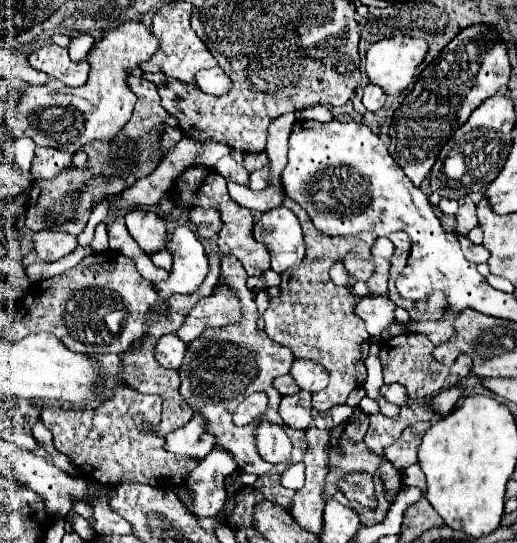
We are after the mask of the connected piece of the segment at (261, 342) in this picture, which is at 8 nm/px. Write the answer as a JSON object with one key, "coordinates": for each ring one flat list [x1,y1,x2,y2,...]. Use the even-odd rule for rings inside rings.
{"coordinates":[[224,256,222,258,222,278,220,282,226,282,228,286,234,286,238,298,242,298,242,312,244,318,240,324,234,326,224,326,224,328,214,328,206,330,200,338,188,344,188,352,182,364,182,370,178,370,182,386,180,392,186,398,186,402,192,406,194,412,202,412,206,418,206,430,216,436,216,446,230,450,238,462,238,470,246,470,248,474,282,474,288,466,302,462,305,452,308,450,306,441,306,430,292,430,281,420,278,409,281,400,277,400,275,394,280,394,273,386,274,376,290,374,290,366,294,362,292,352,286,346,280,346,278,342,272,342,264,330,256,326,258,322,258,308,254,304,254,294,246,288,246,270,234,256],[242,384,248,384,246,390,240,390],[254,390,264,391,269,399,269,407,265,418,277,423,288,434,288,438,293,443,288,462,284,464,270,464,266,462,258,450,256,450,256,438,254,438,254,428,238,428,232,422,232,414,238,406,238,400,244,400,250,396]]}

